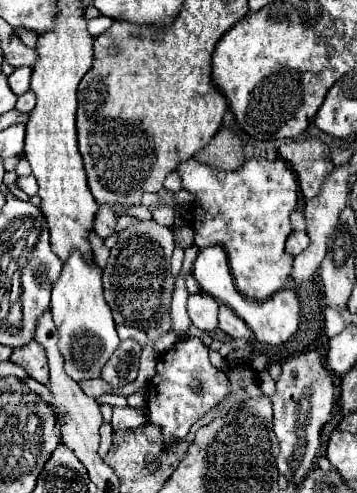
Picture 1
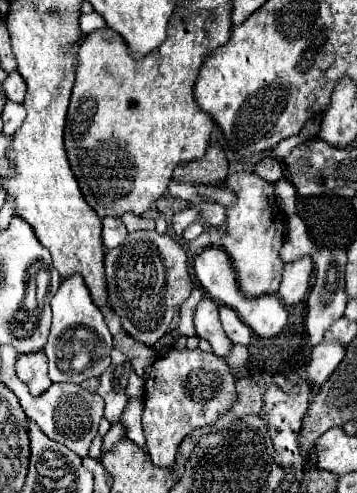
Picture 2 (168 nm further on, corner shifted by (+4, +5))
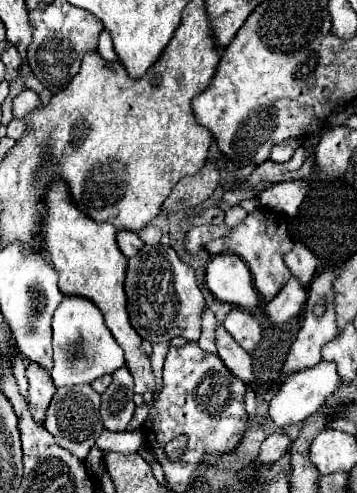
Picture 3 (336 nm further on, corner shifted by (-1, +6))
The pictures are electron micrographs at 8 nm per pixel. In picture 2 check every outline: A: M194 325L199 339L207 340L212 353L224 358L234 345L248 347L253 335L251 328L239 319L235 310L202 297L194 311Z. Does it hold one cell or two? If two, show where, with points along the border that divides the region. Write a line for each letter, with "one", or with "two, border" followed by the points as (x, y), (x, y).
A: two, border (218, 305), (218, 320), (222, 330), (234, 344)

